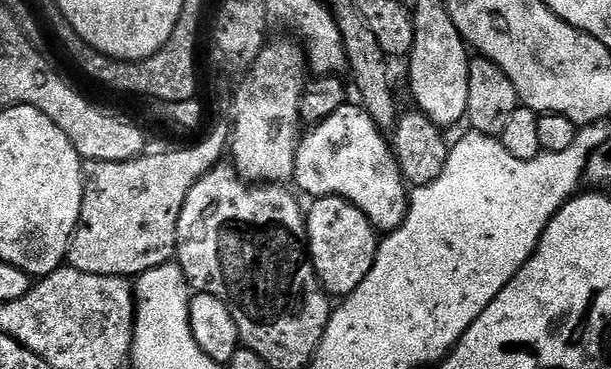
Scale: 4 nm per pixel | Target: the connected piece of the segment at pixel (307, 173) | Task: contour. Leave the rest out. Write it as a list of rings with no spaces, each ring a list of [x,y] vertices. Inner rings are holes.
[[[353,102],[345,103],[341,109],[335,110],[323,121],[312,125],[300,137],[293,180],[309,195],[309,198],[342,196],[347,202],[359,206],[359,210],[367,214],[373,227],[381,234],[394,232],[405,221],[409,209],[411,192],[401,177],[401,167],[397,155],[393,153],[392,143],[387,139],[386,133],[382,132],[379,126],[375,126],[371,114],[367,114],[364,108]]]

